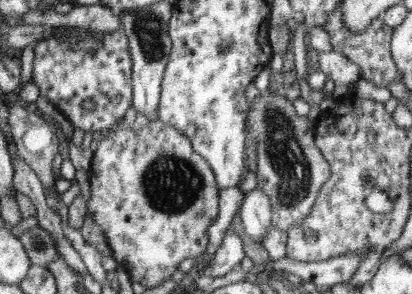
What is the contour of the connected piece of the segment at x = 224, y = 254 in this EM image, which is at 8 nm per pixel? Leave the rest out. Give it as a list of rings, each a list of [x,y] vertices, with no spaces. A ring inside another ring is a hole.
[[[230,230],[226,231],[221,247],[216,251],[214,258],[210,262],[211,278],[225,276],[235,266],[245,260],[244,246],[241,238]]]

